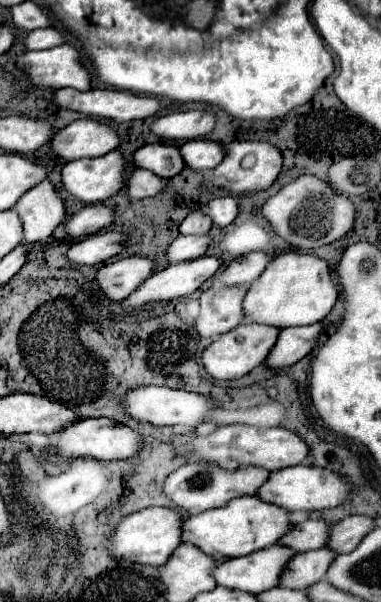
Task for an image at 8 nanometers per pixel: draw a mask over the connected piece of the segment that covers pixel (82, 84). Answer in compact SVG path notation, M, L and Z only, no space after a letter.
M68 43L46 49L46 51L28 51L18 57L18 67L22 67L28 77L32 79L32 85L44 85L44 87L74 87L78 91L90 91L92 89L92 75L84 67L80 51Z

